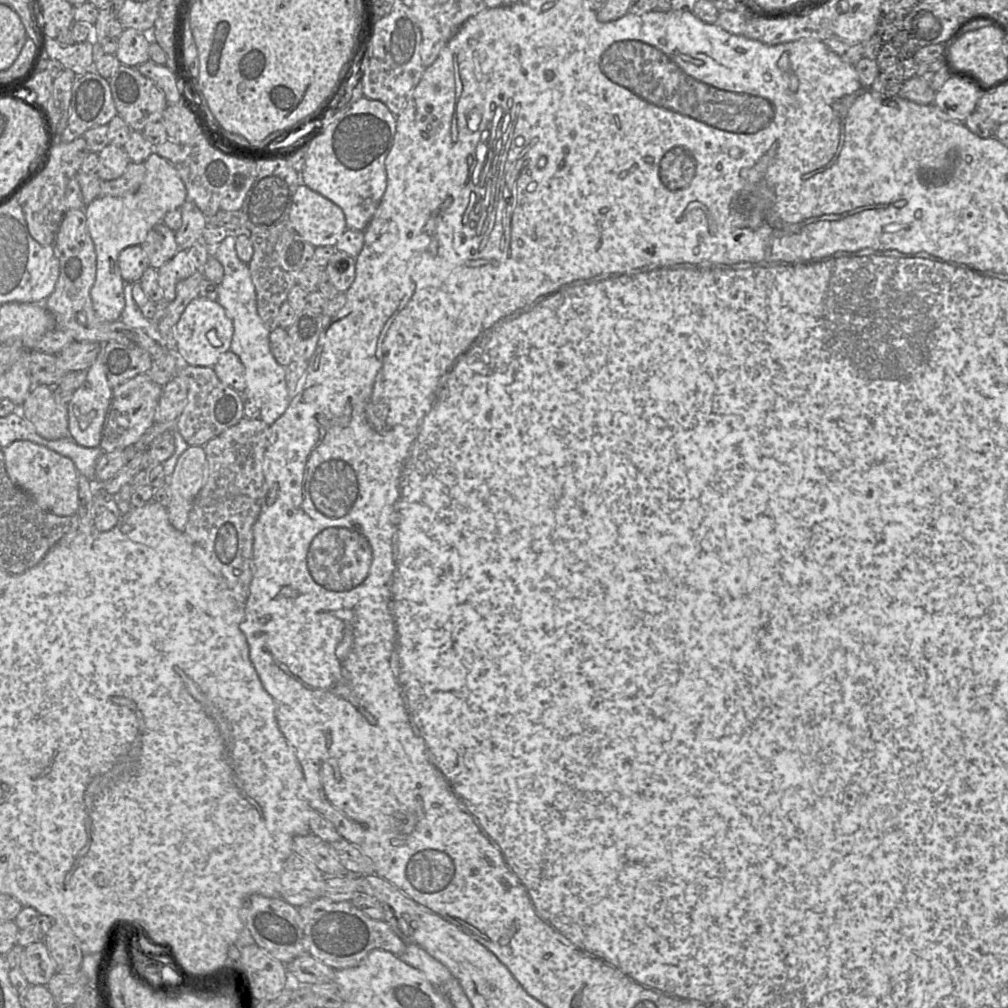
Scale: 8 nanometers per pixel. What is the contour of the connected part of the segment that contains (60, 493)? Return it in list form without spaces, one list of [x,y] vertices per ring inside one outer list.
[[[14,441],[1,449],[10,479],[29,494],[43,510],[58,516],[77,514],[79,473],[71,459],[30,441]]]

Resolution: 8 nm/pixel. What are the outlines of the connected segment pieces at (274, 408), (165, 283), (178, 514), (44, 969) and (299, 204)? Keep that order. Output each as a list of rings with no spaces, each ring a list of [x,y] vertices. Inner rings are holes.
[[[228,235],[218,246],[209,247],[210,256],[216,258],[224,268],[224,277],[218,285],[217,302],[225,309],[233,322],[233,337],[230,351],[235,353],[245,367],[246,388],[240,393],[244,400],[255,398],[259,402],[260,420],[268,425],[283,415],[289,406],[289,395],[285,367],[281,366],[270,350],[270,329],[261,320],[257,312],[255,287],[252,282],[248,265],[242,262],[235,249],[236,237]]]
[[[179,250],[173,258],[157,269],[158,284],[163,290],[163,299],[170,303],[176,297],[176,285],[196,272],[186,250]]]
[[[189,446],[179,457],[168,479],[170,499],[166,507],[171,525],[184,531],[194,501],[207,474],[207,457],[202,446]]]
[[[43,940],[24,947],[19,969],[30,985],[47,985],[56,973],[56,964]]]
[[[303,183],[291,198],[288,220],[293,231],[314,247],[334,247],[348,228],[342,209]]]

